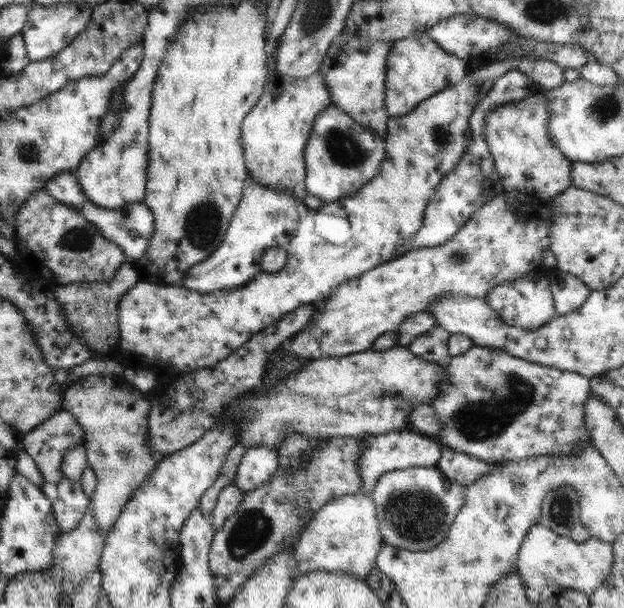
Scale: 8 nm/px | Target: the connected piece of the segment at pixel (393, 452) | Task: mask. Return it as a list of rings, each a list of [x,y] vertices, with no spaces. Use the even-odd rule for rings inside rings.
[[[406,429],[376,436],[365,435],[363,448],[360,448],[360,450],[359,460],[356,464],[358,475],[361,477],[360,493],[368,496],[371,493],[371,488],[375,487],[377,478],[384,472],[411,467],[436,468],[443,448],[433,438],[427,438],[418,432]]]

